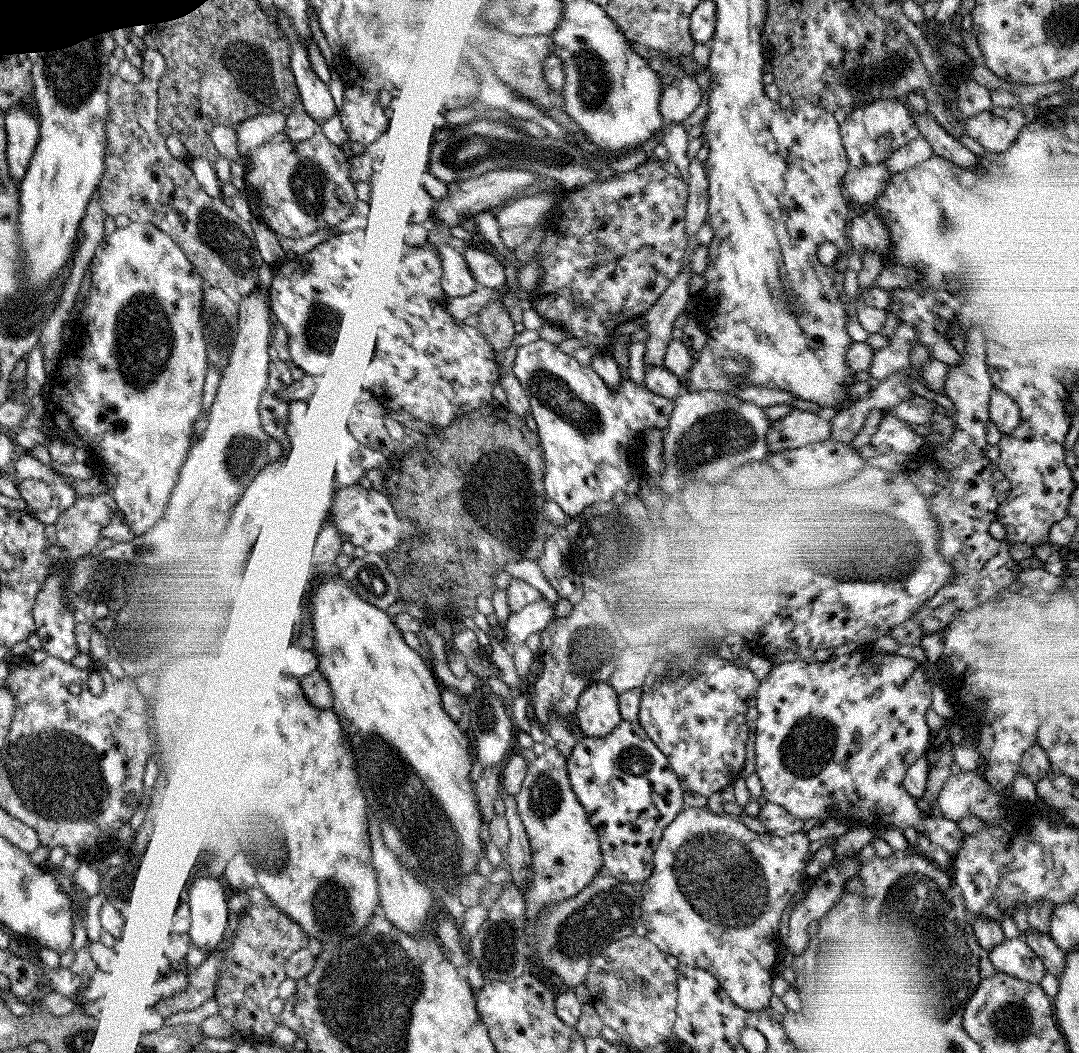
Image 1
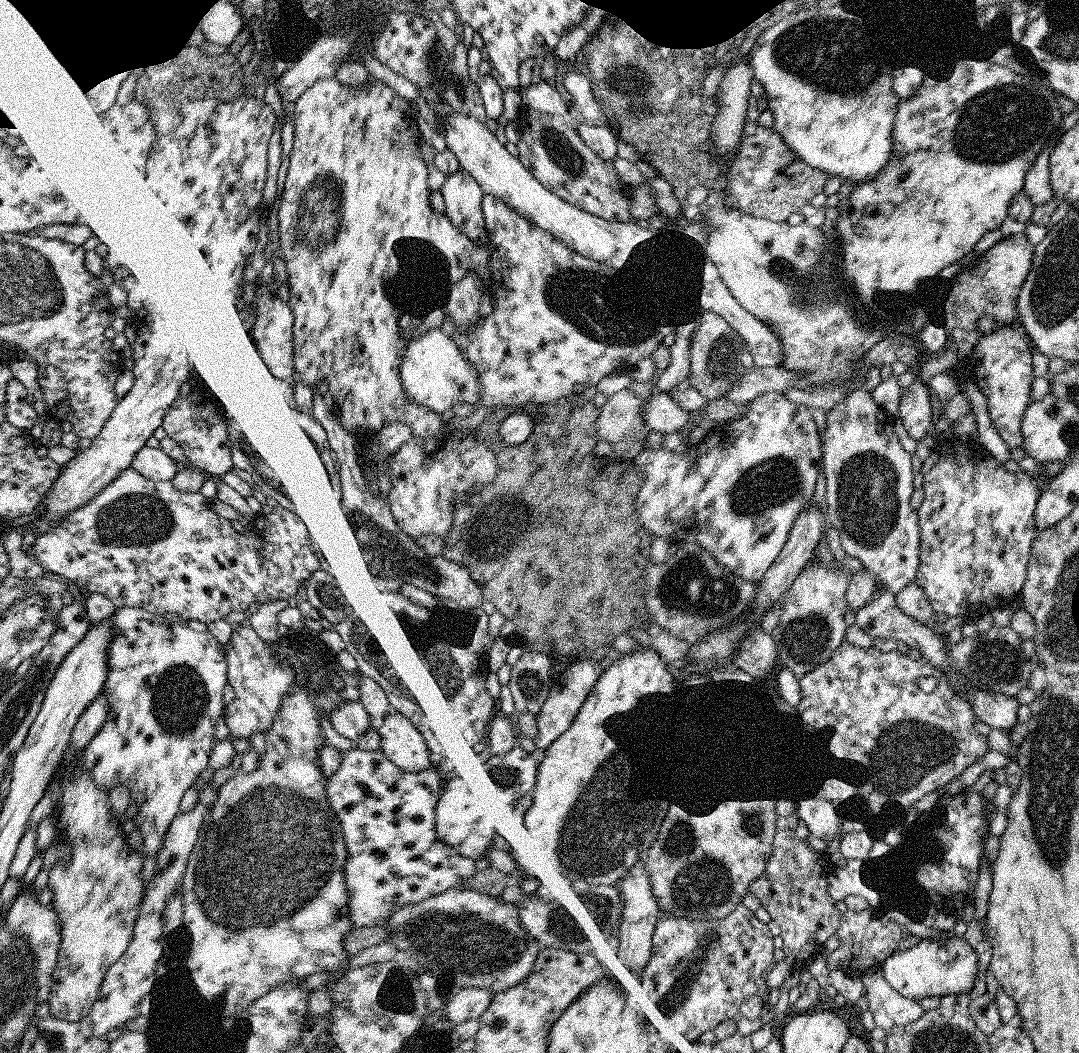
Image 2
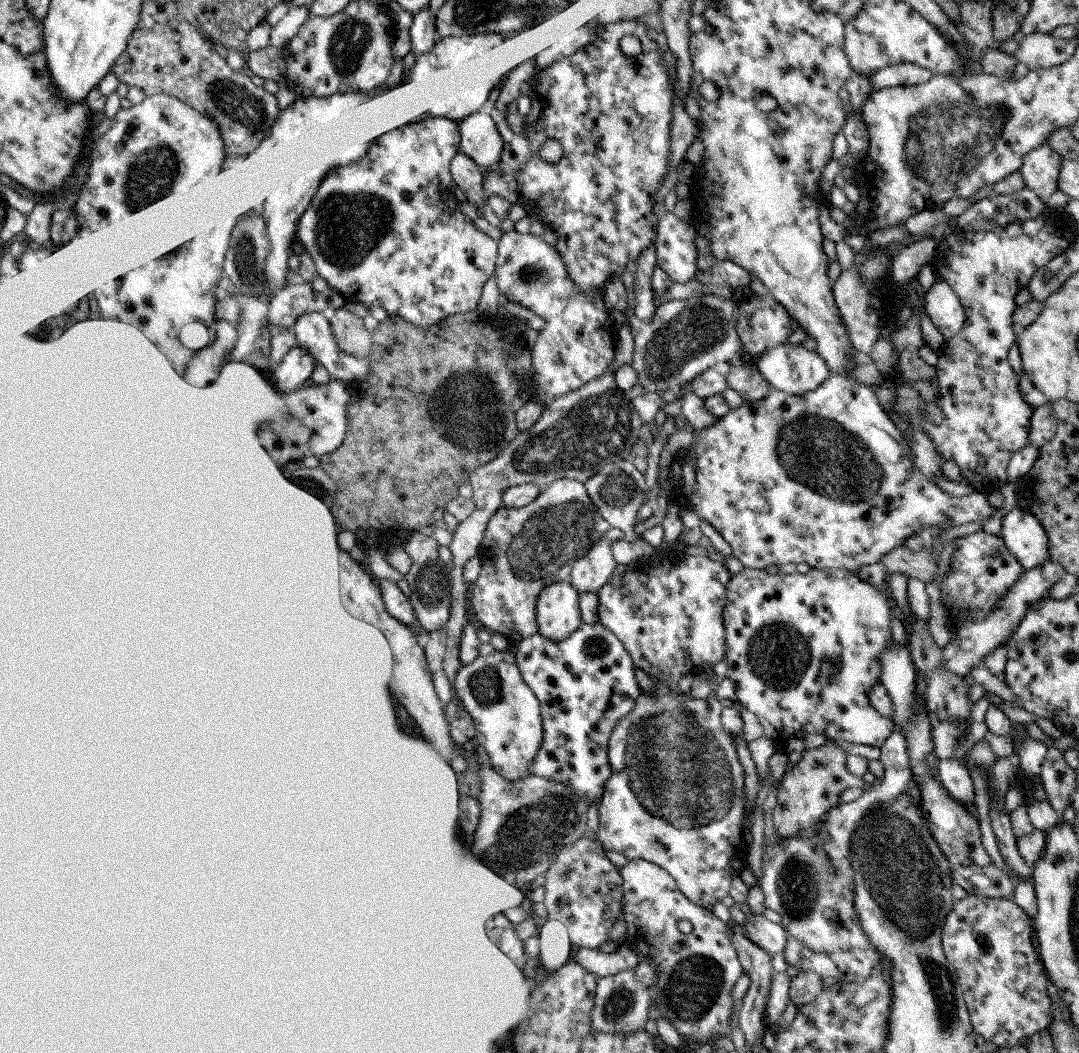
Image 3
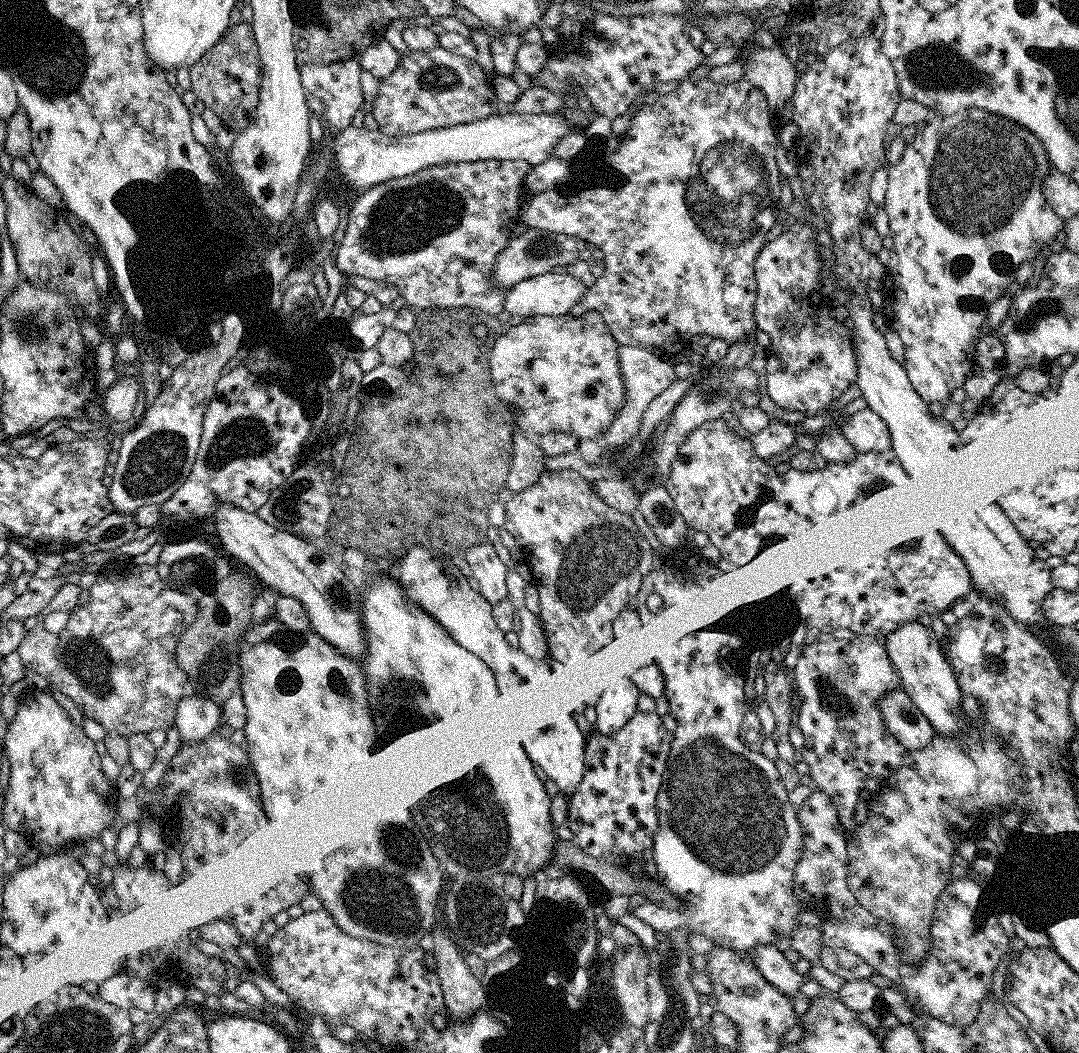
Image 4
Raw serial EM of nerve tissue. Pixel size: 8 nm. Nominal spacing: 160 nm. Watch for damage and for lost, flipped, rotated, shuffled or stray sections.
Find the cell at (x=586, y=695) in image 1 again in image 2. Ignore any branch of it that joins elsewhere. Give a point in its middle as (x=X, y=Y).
(x=402, y=745)

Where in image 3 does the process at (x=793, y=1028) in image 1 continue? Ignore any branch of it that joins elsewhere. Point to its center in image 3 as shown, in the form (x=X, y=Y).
(x=770, y=936)

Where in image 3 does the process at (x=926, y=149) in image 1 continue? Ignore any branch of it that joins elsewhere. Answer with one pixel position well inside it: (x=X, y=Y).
(x=904, y=74)

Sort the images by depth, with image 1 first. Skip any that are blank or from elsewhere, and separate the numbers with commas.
1, 3, 2, 4

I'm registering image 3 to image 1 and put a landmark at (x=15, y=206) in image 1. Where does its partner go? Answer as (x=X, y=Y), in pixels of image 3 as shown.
(x=22, y=72)

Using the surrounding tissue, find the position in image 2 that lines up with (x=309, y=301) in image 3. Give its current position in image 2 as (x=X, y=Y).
(x=673, y=370)

